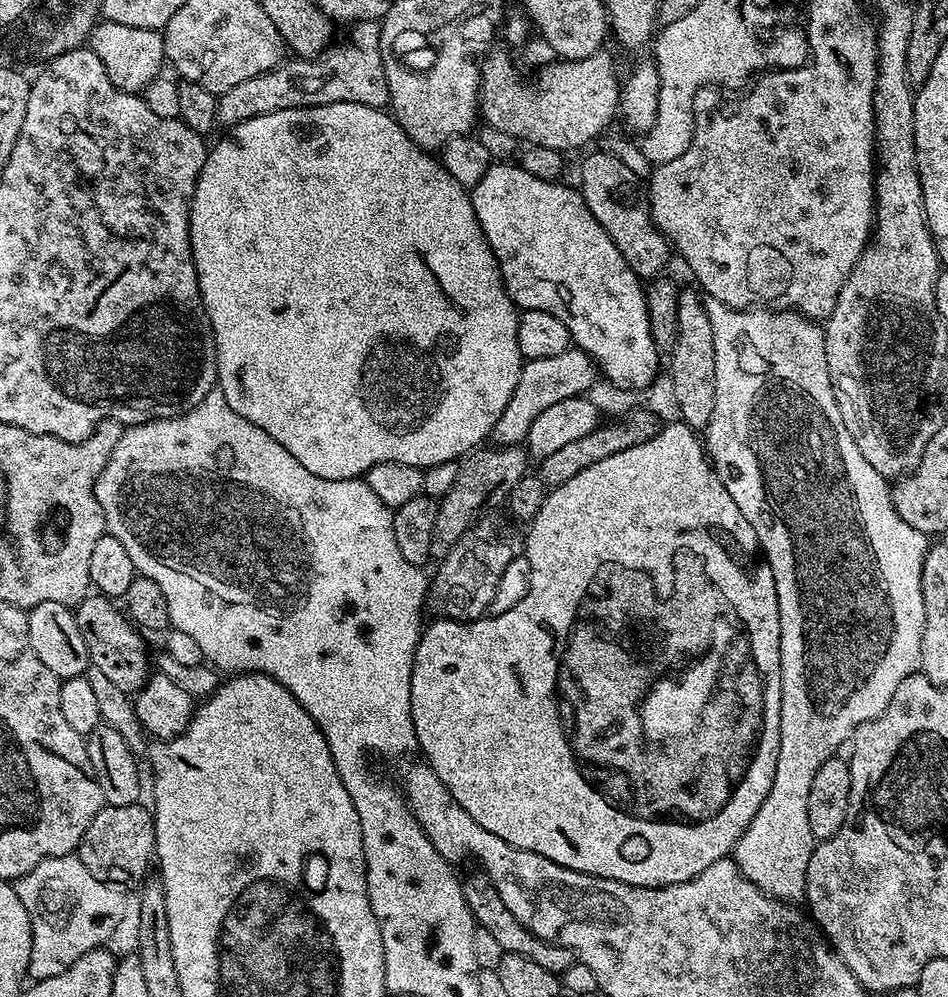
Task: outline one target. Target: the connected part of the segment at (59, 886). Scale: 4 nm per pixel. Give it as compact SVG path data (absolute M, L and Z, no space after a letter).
M76 854L40 860L14 887L30 914L32 949L27 975L33 981L54 978L90 950L105 947L124 920L123 891L115 884L98 882Z

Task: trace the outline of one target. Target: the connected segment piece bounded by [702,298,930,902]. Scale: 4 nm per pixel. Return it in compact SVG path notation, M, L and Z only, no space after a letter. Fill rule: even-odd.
M711 298L705 299L704 305L710 318L710 327L714 330L714 414L708 427L703 429L702 443L722 486L726 486L730 498L734 498L734 506L738 506L738 510L742 510L742 518L746 518L746 522L754 526L760 551L774 574L780 611L782 710L776 773L770 786L770 794L762 802L758 814L754 814L742 838L738 838L734 859L741 874L750 882L754 882L758 890L776 900L800 902L804 900L806 870L810 866L814 847L810 817L806 815L806 802L810 798L810 785L814 783L814 774L818 774L818 766L837 755L843 744L845 747L849 743L858 725L884 713L886 706L890 706L890 698L894 698L894 690L898 690L898 682L902 682L902 678L915 676L920 672L922 634L926 622L926 606L922 602L922 566L930 547L930 538L922 530L914 530L914 526L910 526L898 516L898 510L894 510L889 481L882 474L878 474L878 470L874 470L874 466L870 466L866 458L862 458L862 450L858 450L854 438L850 438L850 430L846 430L846 422L842 422L842 414L838 410L838 402L834 398L830 382L830 370L826 366L823 327L809 320L807 316L801 316L791 310L773 310L759 306L731 308Z

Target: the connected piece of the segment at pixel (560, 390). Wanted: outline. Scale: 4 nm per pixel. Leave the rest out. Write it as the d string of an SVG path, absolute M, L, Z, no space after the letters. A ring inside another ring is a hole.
M575 346L567 348L562 354L554 354L554 358L524 360L518 374L518 386L514 386L514 394L510 394L506 410L502 410L498 422L494 422L491 443L502 448L523 445L530 434L530 426L534 426L534 418L538 418L546 406L554 406L554 402L562 402L565 398L582 396L597 380L596 363Z

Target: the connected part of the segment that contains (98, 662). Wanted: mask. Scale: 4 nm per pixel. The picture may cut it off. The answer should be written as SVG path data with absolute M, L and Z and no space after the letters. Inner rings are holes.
M89 594L75 605L74 611L78 630L82 630L82 638L86 638L86 650L91 667L102 670L110 682L114 682L123 692L135 694L148 681L148 648L144 645L145 637L141 635L135 624L107 596Z

